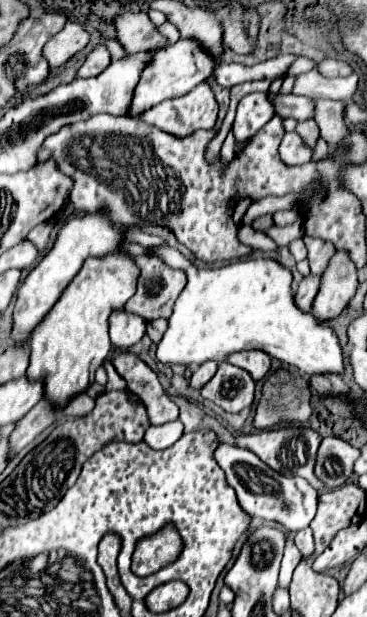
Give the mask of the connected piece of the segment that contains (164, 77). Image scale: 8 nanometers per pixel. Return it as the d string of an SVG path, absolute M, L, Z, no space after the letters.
M179 39L175 45L167 45L161 51L155 51L151 63L147 63L145 69L141 71L141 79L135 87L135 95L127 115L137 117L165 99L173 99L189 93L193 87L197 87L197 83L205 81L211 75L211 71L213 71L213 61L209 59L209 55L205 55L205 51L201 51L197 41Z

